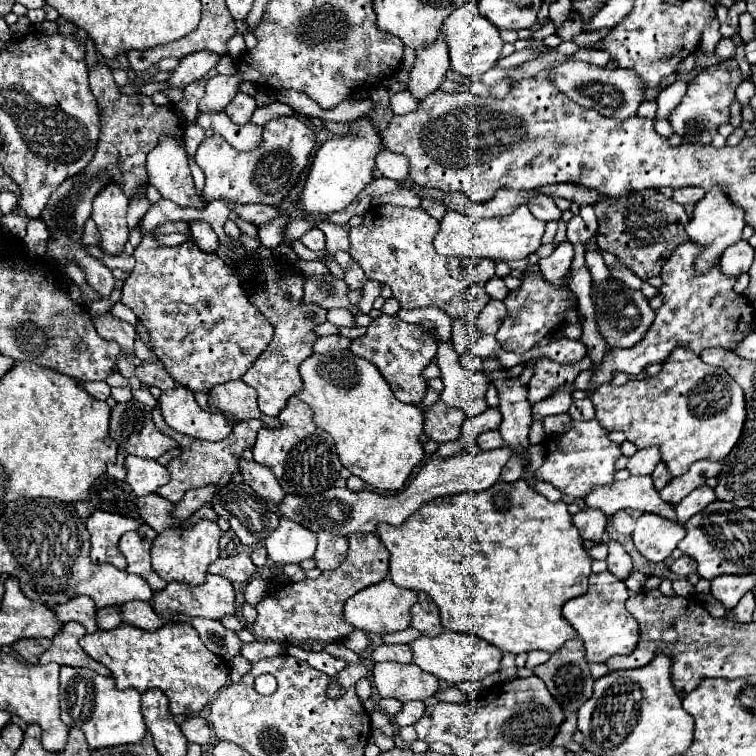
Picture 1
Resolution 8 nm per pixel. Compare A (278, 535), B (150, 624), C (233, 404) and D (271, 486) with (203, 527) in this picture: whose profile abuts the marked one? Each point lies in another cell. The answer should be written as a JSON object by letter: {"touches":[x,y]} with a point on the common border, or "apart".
{"A":"apart","B":"apart","C":"apart","D":"apart"}

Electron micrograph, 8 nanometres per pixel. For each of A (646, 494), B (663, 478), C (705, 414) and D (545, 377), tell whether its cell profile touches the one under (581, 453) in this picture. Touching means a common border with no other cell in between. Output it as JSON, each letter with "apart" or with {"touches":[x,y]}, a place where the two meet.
{"A":{"touches":[599,487]},"B":"apart","C":{"touches":[602,425]},"D":"apart"}

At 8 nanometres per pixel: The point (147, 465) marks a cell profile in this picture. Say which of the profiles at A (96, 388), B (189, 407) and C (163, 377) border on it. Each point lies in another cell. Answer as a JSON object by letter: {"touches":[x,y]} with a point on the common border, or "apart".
{"A":"apart","B":"apart","C":"apart"}

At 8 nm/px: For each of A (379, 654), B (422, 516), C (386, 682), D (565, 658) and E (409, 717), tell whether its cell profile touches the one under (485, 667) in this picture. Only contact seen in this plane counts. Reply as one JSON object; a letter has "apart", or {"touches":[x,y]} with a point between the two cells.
{"A":{"touches":[412,652]},"B":{"touches":[476,636]},"C":{"touches":[425,670]},"D":"apart","E":"apart"}

